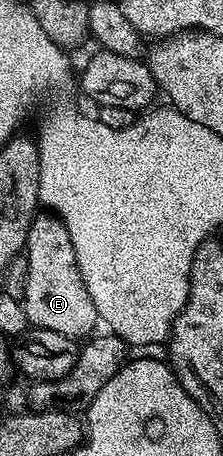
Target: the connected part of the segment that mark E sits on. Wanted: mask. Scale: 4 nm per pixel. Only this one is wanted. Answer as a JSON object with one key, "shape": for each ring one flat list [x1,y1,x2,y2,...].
{"shape":[[52,214,34,216,23,254,27,258,27,290,23,303,30,325,55,330,55,334,70,336,75,341,92,337,99,317,95,302,91,302,91,294,87,294,65,223]]}

